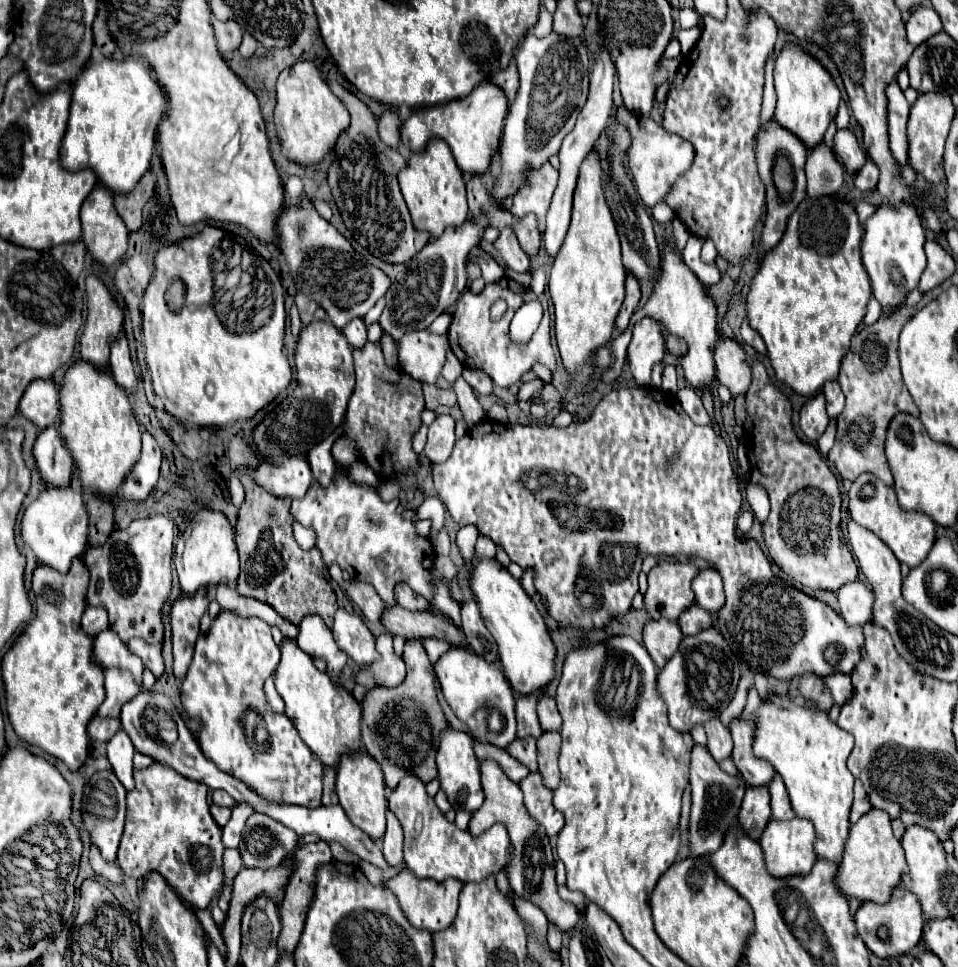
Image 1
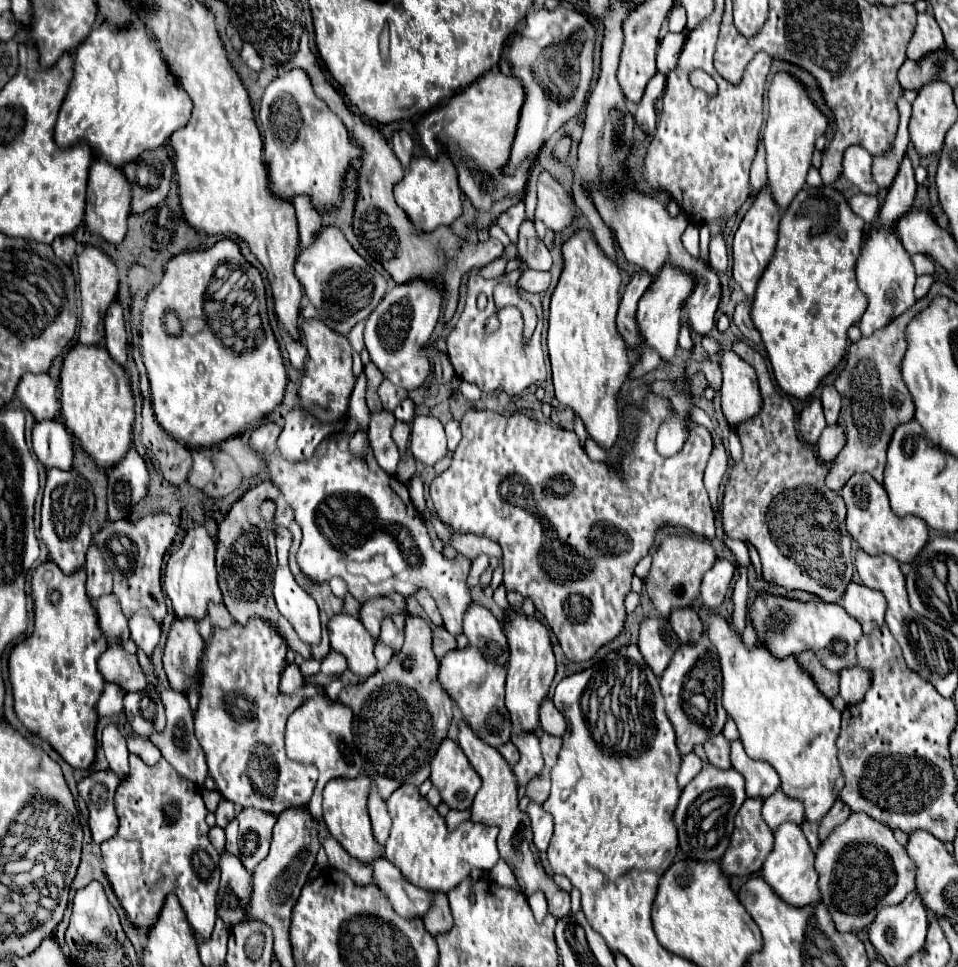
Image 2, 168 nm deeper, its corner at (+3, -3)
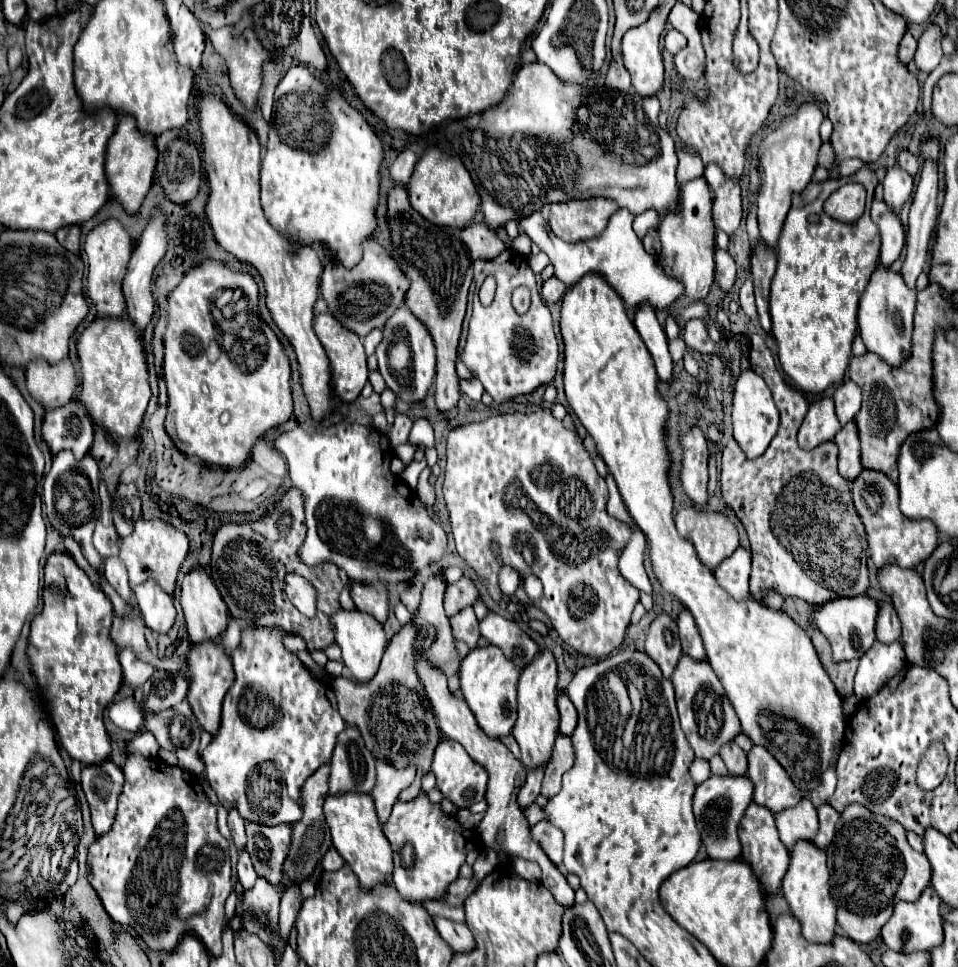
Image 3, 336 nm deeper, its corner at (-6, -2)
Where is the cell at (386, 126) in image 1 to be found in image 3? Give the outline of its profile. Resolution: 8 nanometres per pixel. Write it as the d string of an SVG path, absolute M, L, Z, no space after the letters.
M403 150L399 154L399 158L393 162L391 166L391 180L393 182L399 182L399 184L407 184L411 174L413 174L413 168L415 168L415 162L417 162L417 156L415 152L411 150Z

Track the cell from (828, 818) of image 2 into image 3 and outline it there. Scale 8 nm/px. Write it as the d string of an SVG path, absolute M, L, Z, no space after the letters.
M825 804L825 806L821 806L821 808L817 810L817 816L819 816L819 832L817 832L817 836L815 836L815 846L827 848L827 846L831 844L831 840L833 840L835 824L839 822L841 814L839 814L833 806Z

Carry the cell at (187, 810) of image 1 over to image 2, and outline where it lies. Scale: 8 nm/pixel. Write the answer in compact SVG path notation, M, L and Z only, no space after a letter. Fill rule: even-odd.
M130 755L130 773L118 785L114 803L120 819L118 833L106 839L100 845L100 851L104 873L126 911L128 923L132 927L150 929L160 915L164 905L162 899L166 899L168 893L174 893L184 907L192 929L204 941L210 939L216 921L220 855L208 839L208 811L200 789L188 779L182 779L182 775L178 775L164 759L150 767L136 755ZM168 807L170 813L166 813ZM136 893L150 893L150 899L146 895L146 915Z

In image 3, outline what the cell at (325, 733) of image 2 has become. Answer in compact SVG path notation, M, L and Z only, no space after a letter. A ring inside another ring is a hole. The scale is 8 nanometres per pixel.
M347 726L335 744L333 758L331 758L331 778L329 778L329 792L360 792L370 794L375 784L375 758L363 746L363 738L357 726ZM365 766L365 780L357 783L354 780L355 768Z

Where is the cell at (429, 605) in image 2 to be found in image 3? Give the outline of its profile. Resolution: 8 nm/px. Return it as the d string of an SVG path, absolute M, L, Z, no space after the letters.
M465 576L455 584L450 584L446 587L444 594L444 609L447 616L451 618L463 606L467 606L467 604L471 606L477 600L477 596L479 596L479 592L477 592L475 584Z

